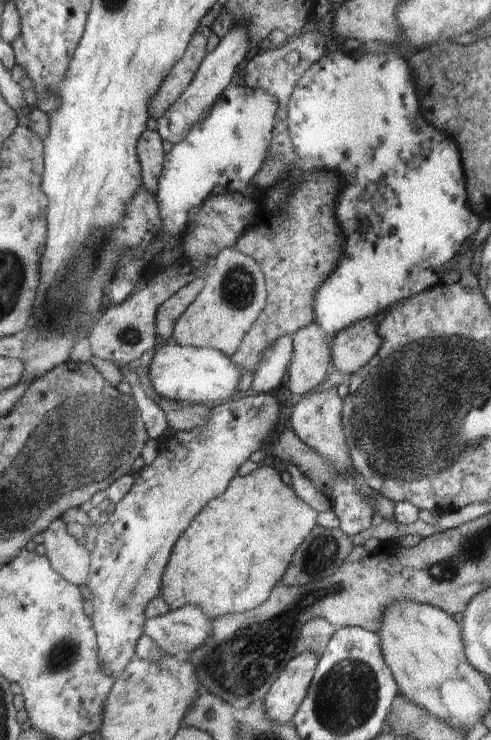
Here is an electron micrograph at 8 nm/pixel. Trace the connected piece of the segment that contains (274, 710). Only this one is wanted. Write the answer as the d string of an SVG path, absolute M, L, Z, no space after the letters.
M314 651L295 654L294 658L286 664L285 670L279 674L262 700L266 718L276 724L288 724L300 708L300 704L310 688L310 682L316 672L319 654Z

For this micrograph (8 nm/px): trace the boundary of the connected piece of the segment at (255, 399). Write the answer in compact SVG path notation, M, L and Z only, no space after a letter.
M253 391L244 392L241 395L236 395L234 398L230 398L225 402L220 402L218 404L212 405L210 408L210 416L206 420L204 426L198 426L198 428L192 428L192 430L187 431L176 431L164 438L162 442L159 443L158 455L150 465L144 465L141 470L138 472L134 479L134 484L130 488L130 492L115 504L114 512L111 512L108 515L107 521L100 521L98 527L98 534L96 534L96 544L94 548L90 551L90 566L88 571L88 578L84 584L84 588L87 591L89 596L89 601L92 610L92 622L94 622L94 629L96 630L96 636L99 643L99 659L100 664L103 665L104 670L108 674L112 674L116 678L122 674L122 672L127 670L128 664L131 663L131 660L135 657L135 646L137 645L138 639L144 634L146 629L146 610L147 605L151 602L152 599L156 599L156 596L161 594L160 586L162 576L164 574L166 565L168 564L170 555L172 554L172 549L174 545L178 542L180 535L183 534L184 530L188 528L188 524L194 520L194 516L216 496L220 496L230 478L234 478L234 474L238 472L238 466L242 466L246 460L248 460L248 454L252 454L254 450L264 447L264 440L270 438L270 434L274 434L274 426L280 418L280 408L278 408L278 402L276 398L271 396L271 394L258 394Z

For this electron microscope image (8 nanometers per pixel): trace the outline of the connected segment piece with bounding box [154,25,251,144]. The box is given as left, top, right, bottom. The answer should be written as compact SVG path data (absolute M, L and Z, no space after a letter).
M240 25L232 27L227 35L219 41L219 46L210 51L207 59L203 60L202 66L196 72L195 79L192 80L190 86L180 94L180 98L159 119L154 121L154 129L163 140L168 140L172 144L182 142L188 136L188 132L208 116L212 104L228 88L236 66L246 58L250 48L248 30Z

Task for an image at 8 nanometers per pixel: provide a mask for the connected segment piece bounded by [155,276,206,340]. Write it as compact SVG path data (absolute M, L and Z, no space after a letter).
M204 276L194 279L191 283L180 288L175 295L172 295L166 303L159 307L155 328L162 338L172 339L175 322L183 315L188 306L196 300L196 296L202 292L204 282L206 282Z

